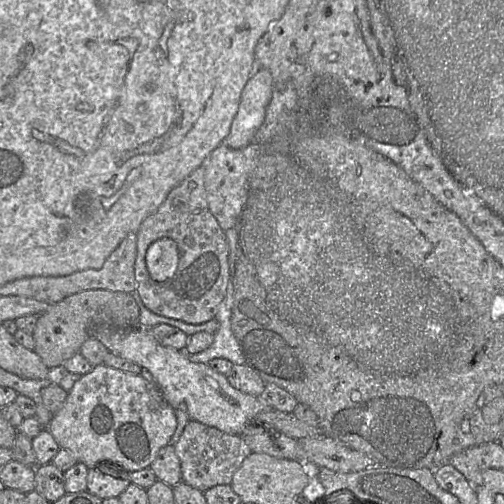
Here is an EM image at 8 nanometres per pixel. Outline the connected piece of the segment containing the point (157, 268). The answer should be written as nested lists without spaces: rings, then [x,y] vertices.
[[[160,238],[147,249],[146,267],[154,281],[163,282],[170,279],[178,266],[178,246],[171,238]]]

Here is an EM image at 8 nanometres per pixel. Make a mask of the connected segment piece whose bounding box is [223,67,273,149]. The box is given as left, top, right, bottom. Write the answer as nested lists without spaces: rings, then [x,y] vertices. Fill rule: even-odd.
[[[262,67],[256,71],[243,88],[238,111],[230,132],[223,143],[240,149],[254,142],[255,134],[262,126],[273,92],[273,77]]]

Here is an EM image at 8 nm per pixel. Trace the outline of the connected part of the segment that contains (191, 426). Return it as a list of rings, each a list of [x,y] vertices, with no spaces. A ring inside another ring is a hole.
[[[190,420],[174,450],[181,464],[182,481],[201,492],[217,485],[230,485],[233,475],[252,451],[240,435],[232,435],[214,427]]]

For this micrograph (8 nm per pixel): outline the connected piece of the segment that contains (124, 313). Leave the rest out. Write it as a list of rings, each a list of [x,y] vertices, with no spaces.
[[[87,290],[79,292],[51,304],[47,311],[39,315],[36,327],[32,332],[35,348],[34,352],[41,358],[43,363],[53,372],[62,371],[63,363],[79,353],[82,344],[92,337],[93,330],[98,326],[111,326],[118,329],[139,327],[139,307],[132,294],[125,292],[114,292],[109,290]]]

